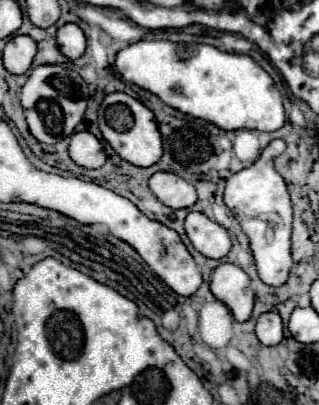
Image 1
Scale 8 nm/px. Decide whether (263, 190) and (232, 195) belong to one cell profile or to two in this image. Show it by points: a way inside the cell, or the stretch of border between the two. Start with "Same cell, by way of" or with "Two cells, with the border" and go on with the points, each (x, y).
Same cell, by way of (248, 193)

